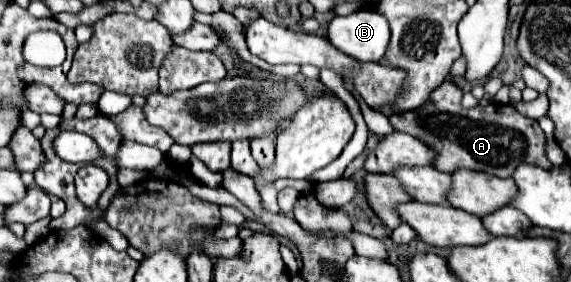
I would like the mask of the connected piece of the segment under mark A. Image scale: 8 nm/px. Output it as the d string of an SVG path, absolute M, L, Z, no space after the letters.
M443 83L431 93L429 103L417 111L407 111L403 115L393 115L389 121L395 131L409 133L423 141L437 153L435 169L443 173L455 173L459 169L485 171L495 177L511 177L511 173L521 165L537 165L551 169L553 165L545 157L545 133L535 119L523 117L511 105L491 103L487 107L463 109L461 89L455 83Z

